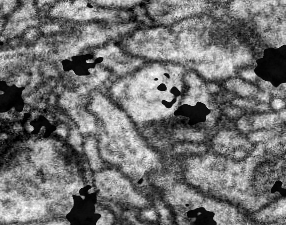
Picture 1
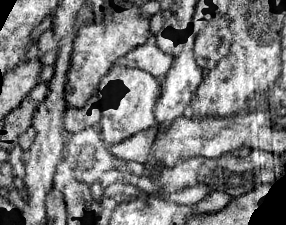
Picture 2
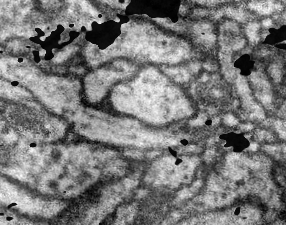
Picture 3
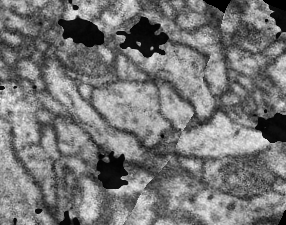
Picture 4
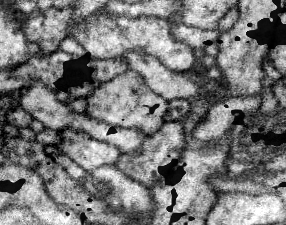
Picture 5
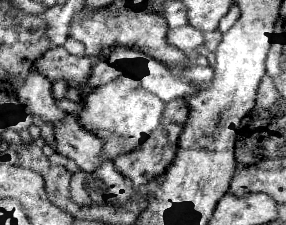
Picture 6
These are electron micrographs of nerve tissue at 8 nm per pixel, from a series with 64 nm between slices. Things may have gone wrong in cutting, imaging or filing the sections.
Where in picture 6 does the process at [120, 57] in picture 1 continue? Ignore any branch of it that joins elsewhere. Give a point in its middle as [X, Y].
[104, 73]

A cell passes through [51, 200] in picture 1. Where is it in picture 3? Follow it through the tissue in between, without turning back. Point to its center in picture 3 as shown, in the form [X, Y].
[238, 176]

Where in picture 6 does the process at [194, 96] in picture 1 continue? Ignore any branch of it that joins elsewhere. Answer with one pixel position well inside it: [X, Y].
[158, 78]

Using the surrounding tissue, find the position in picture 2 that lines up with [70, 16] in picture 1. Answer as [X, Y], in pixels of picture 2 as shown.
[24, 132]

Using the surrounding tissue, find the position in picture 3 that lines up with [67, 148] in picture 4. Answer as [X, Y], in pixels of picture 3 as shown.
[183, 173]

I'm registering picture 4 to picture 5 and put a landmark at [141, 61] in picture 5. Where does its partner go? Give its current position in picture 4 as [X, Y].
[159, 78]

